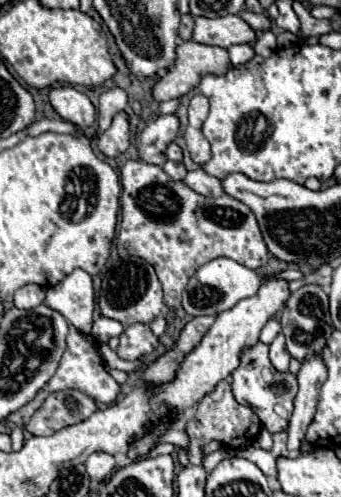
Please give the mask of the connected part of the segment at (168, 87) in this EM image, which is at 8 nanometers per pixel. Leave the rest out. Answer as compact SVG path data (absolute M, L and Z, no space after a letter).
M189 40L189 42L183 42L177 46L177 58L175 62L171 64L171 68L167 68L159 78L157 82L153 84L151 92L153 92L153 98L157 102L165 102L165 100L173 100L173 98L181 98L185 96L189 90L193 90L201 76L205 74L225 74L229 70L229 56L227 56L227 50L225 48L219 48L219 46L207 46L207 44L199 44L195 40Z

